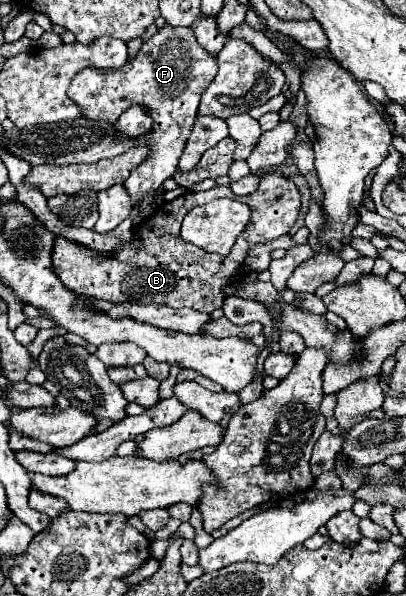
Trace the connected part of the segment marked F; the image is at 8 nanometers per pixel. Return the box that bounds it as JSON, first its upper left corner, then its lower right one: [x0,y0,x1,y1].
[67,24,217,204]

